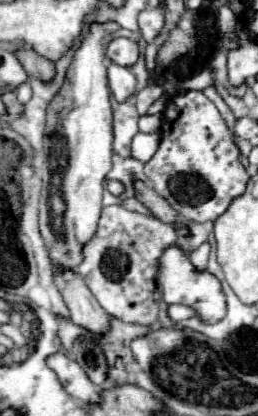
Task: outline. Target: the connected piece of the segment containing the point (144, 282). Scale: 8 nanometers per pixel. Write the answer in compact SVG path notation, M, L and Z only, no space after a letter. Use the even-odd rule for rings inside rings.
M121 205L103 207L97 233L81 249L83 261L77 265L77 273L109 315L121 321L151 327L157 323L157 303L161 299L155 283L157 263L163 251L171 247L175 239L175 229L161 223L153 215L133 213Z

